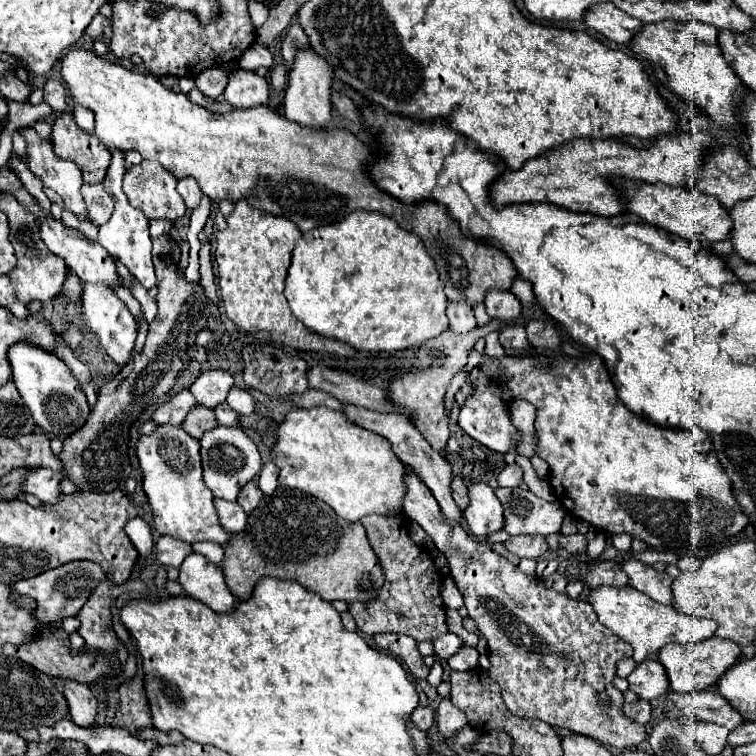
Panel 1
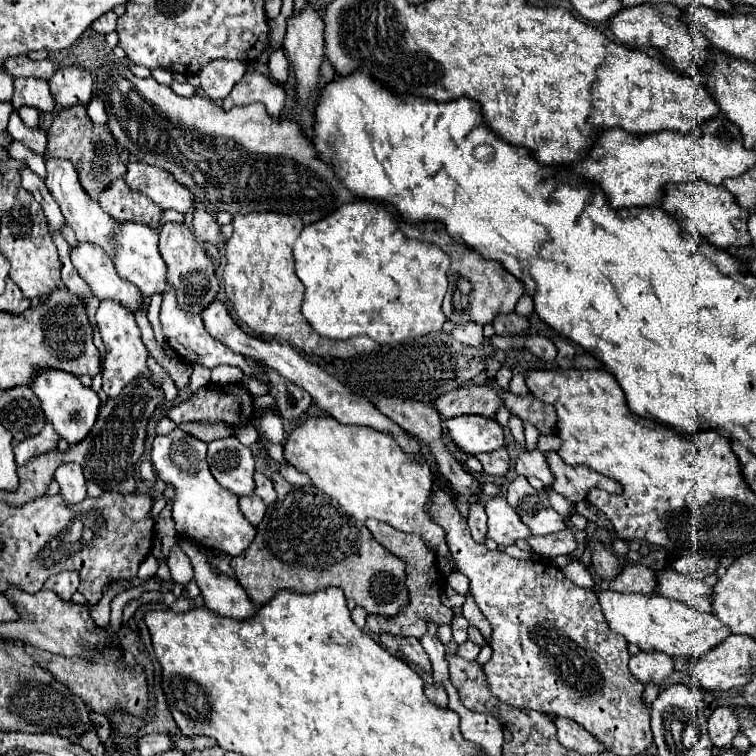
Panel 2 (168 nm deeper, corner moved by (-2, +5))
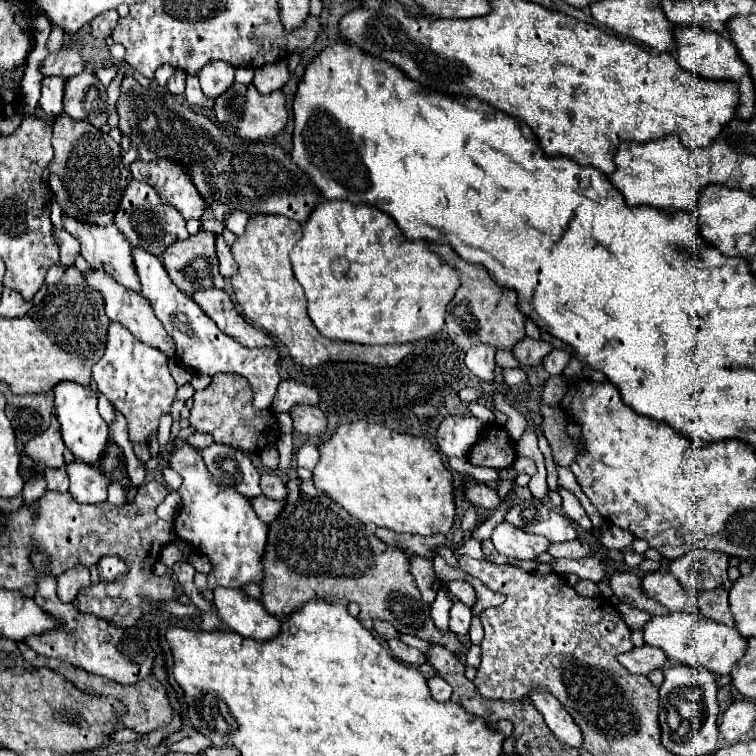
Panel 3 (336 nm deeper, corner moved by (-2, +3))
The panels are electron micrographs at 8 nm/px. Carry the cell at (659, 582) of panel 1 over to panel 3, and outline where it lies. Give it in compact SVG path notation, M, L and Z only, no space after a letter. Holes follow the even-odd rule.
M724 587L712 589L712 591L692 591L692 595L696 595L698 601L698 609L712 621L716 623L724 623L728 627L734 627L734 619L728 607L728 591Z

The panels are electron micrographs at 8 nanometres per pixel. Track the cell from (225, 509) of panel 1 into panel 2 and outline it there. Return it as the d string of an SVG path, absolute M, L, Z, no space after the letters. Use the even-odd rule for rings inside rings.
M258 495L240 497L240 499L238 499L238 505L240 505L242 515L244 515L252 525L258 525L258 523L262 521L264 511L266 511L266 505L264 505L264 501L262 501Z

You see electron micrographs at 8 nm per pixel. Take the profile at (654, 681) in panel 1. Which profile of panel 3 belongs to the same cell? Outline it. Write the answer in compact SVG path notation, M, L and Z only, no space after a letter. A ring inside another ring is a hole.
M642 645L642 647L634 647L632 651L628 653L620 653L616 657L630 673L636 673L636 675L648 675L650 671L654 669L660 669L664 667L666 663L666 655L664 651L660 651L658 647L648 647L648 645Z

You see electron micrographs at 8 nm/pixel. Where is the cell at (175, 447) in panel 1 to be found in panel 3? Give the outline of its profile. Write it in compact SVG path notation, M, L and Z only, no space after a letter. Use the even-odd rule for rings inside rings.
M190 445L176 447L170 465L184 477L178 493L182 495L184 513L178 515L174 531L180 539L202 551L210 563L212 573L208 573L208 589L216 587L232 587L242 589L248 583L260 583L264 579L262 557L264 543L268 541L268 525L258 519L250 501L232 491L232 487L224 487L204 465L198 451Z

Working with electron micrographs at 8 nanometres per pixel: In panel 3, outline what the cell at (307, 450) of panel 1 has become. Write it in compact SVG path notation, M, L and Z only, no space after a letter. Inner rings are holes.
M356 421L340 425L328 441L322 441L320 455L314 485L362 523L426 537L452 529L454 477L428 439Z

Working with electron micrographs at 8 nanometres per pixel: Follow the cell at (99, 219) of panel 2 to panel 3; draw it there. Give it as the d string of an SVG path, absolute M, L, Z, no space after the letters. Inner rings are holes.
M62 217L64 221L64 229L74 235L80 245L82 245L82 257L92 265L92 269L102 269L104 273L108 273L112 279L116 279L120 285L124 285L126 289L132 289L136 293L140 293L140 279L136 275L136 267L132 263L132 247L128 243L128 239L124 237L124 233L120 233L120 229L116 225L108 225L108 227L98 227L98 225L88 225L88 223L80 223L72 217Z

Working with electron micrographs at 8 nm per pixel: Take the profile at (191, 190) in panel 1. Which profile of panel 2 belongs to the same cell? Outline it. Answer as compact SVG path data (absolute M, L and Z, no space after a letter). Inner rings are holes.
M194 197L194 213L192 213L192 229L198 241L210 241L214 245L222 245L224 237L220 235L218 223L212 215L208 215L208 211L204 209L204 205L200 203L198 197Z

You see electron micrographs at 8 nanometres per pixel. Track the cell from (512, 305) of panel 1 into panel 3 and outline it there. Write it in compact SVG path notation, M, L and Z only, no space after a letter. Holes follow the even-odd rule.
M530 337L522 339L516 347L514 347L514 357L526 365L526 367L536 367L536 365L542 365L544 357L552 351L554 347L550 343L544 343L544 341L534 341Z

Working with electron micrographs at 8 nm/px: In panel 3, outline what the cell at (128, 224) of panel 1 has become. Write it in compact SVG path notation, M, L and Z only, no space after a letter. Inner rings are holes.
M132 249L132 257L134 257L134 265L136 271L140 275L140 283L142 283L142 295L150 301L156 317L160 319L160 323L164 325L166 333L174 339L176 343L176 357L190 369L194 369L196 373L204 373L204 375L218 375L218 373L236 373L236 375L244 375L252 389L254 389L254 407L258 409L268 409L274 401L276 395L276 387L282 381L280 373L278 373L278 351L274 347L268 349L246 349L244 345L240 345L236 339L232 339L230 335L224 335L216 323L190 299L186 297L168 277L162 261L158 257L154 257L148 251L142 249Z

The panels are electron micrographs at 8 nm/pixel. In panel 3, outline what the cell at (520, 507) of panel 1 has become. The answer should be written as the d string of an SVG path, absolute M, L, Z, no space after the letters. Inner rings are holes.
M536 499L518 501L508 513L506 521L522 531L530 531L534 535L542 535L552 543L564 543L576 539L576 529L558 511L552 511L544 503Z

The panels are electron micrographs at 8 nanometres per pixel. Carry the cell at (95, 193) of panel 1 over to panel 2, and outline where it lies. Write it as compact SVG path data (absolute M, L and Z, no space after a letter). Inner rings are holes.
M116 179L104 193L100 193L98 199L100 207L118 221L142 221L154 229L158 229L160 223L160 207L156 207L148 197L142 193L130 191L124 185L124 179Z

